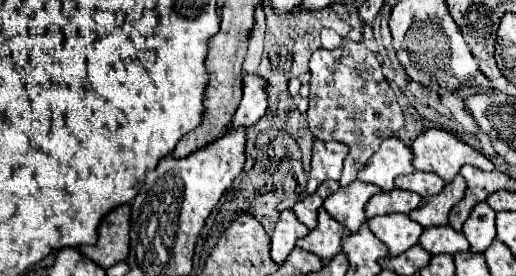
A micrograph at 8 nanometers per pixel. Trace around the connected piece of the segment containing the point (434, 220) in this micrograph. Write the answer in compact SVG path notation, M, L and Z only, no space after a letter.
M456 175L456 179L444 185L444 189L438 195L424 197L420 207L410 213L410 219L420 223L422 227L448 225L448 213L464 197L464 191L466 191L466 181L462 175Z

